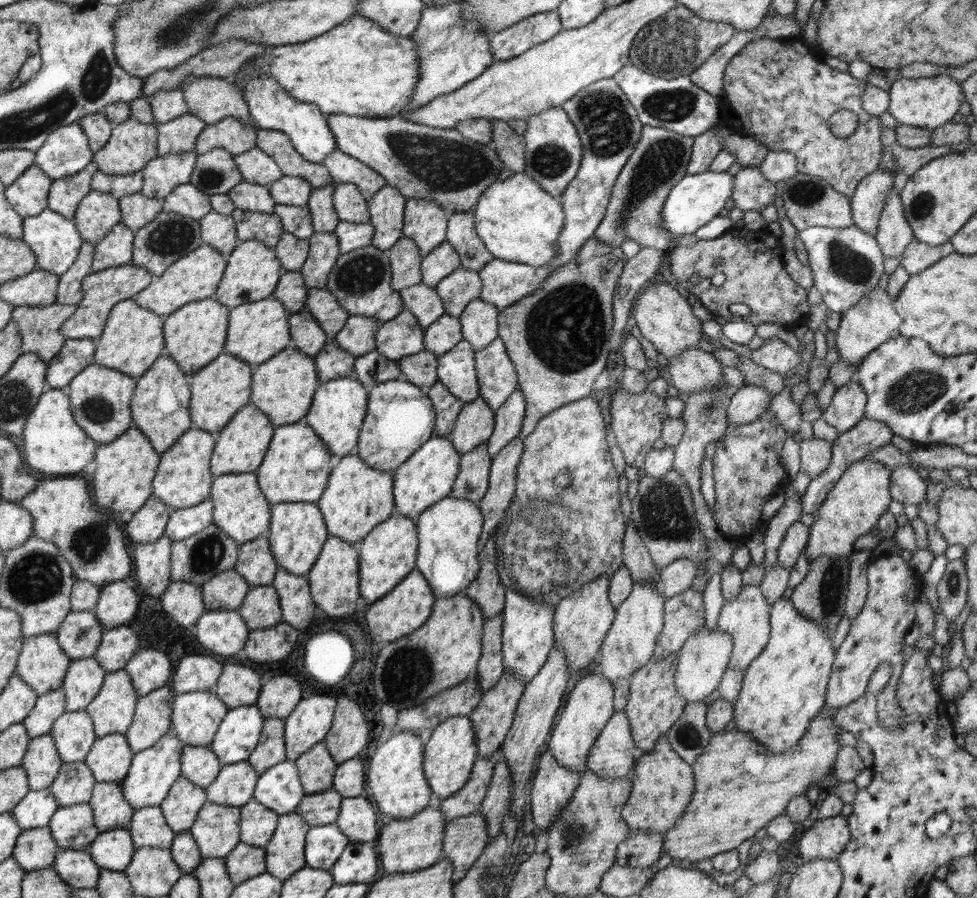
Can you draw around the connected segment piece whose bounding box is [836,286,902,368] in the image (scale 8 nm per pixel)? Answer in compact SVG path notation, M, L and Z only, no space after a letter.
M877 286L871 293L864 295L852 308L841 314L841 321L836 331L836 348L840 359L850 362L856 368L870 352L882 346L883 342L899 334L902 318L896 312L891 296Z

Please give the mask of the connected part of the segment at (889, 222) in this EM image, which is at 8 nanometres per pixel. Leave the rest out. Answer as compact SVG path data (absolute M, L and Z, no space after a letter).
M893 189L888 193L886 206L882 208L875 239L884 257L898 260L901 260L910 241L914 240L912 227L904 218L901 196Z

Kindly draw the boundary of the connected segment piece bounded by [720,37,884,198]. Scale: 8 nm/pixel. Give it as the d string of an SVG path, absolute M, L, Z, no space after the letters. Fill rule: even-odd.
M760 38L744 45L726 65L720 124L731 128L735 134L753 137L771 150L794 154L798 173L821 178L834 190L850 198L862 178L878 169L884 150L880 118L862 109L862 94L866 86L867 82L853 78L850 73L832 69L822 55L813 52L797 39ZM840 110L852 111L859 119L856 132L849 138L836 138L828 124L829 118Z

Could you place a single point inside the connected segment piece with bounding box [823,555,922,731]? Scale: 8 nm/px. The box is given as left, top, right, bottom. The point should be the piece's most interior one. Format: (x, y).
(876, 636)

